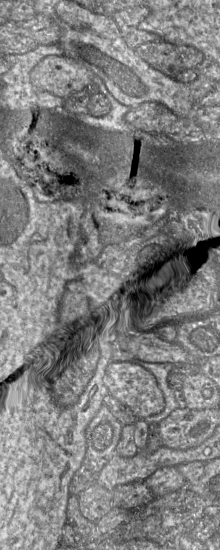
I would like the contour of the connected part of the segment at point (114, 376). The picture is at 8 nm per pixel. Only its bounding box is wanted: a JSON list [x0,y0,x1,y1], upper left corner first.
[106,360,165,419]

